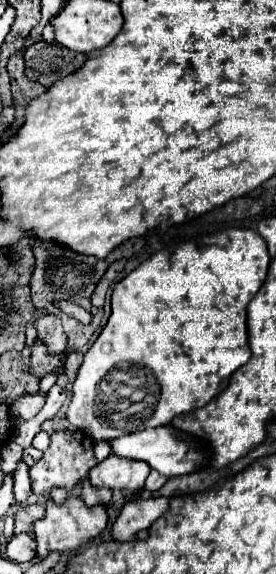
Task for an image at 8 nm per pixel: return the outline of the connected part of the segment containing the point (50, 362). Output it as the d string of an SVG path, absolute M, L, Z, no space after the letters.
M37 344L33 348L33 356L31 356L31 374L43 378L47 372L53 372L67 356L49 356L47 354L47 346L45 344Z

